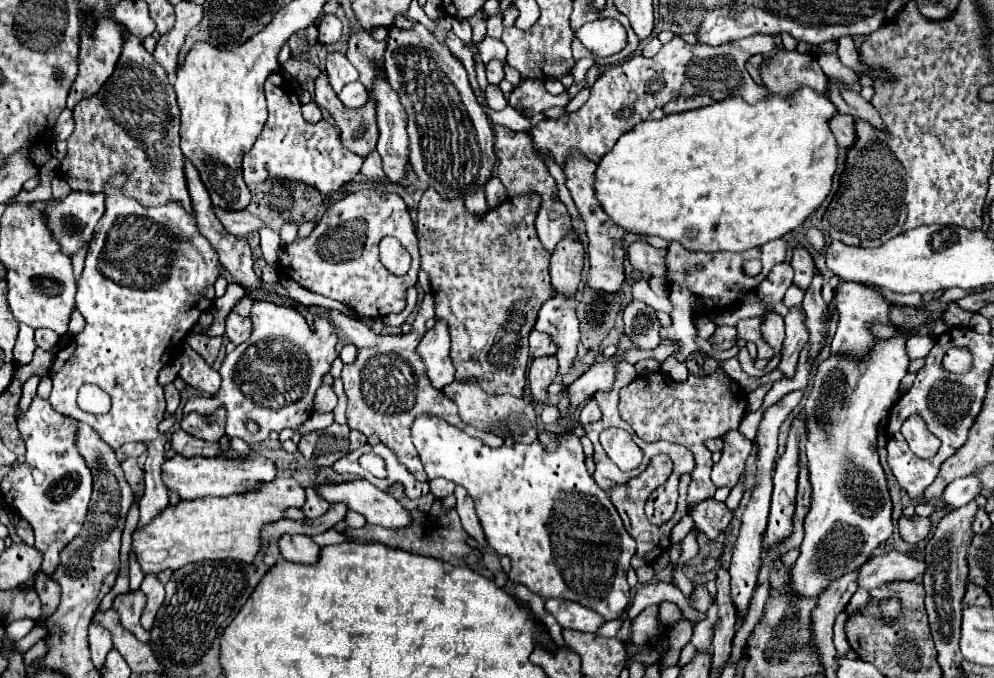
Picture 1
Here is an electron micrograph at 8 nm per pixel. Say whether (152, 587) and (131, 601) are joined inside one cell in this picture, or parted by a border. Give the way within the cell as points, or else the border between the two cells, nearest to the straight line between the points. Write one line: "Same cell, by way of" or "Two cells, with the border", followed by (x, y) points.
Two cells, with the border (140, 589), (142, 590), (142, 592), (144, 592), (145, 597), (147, 598), (144, 613), (141, 615), (141, 625), (147, 631), (149, 631)

